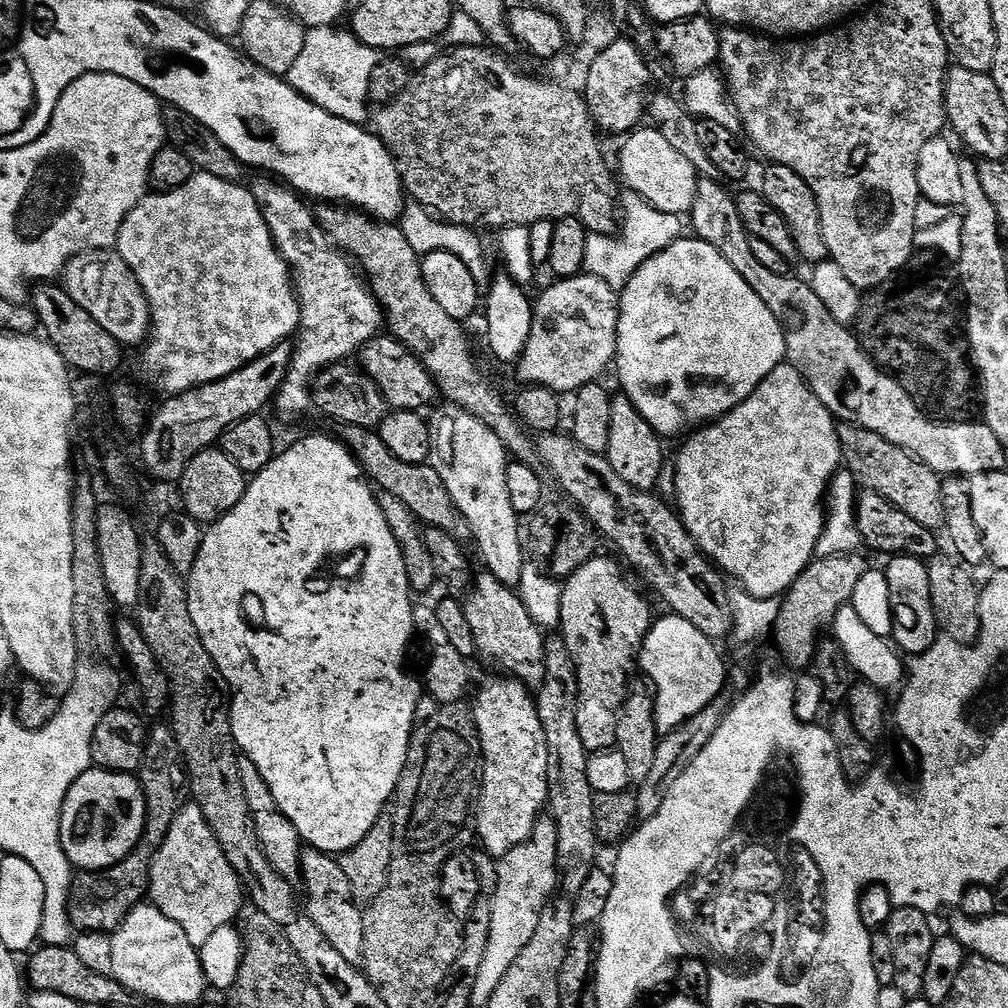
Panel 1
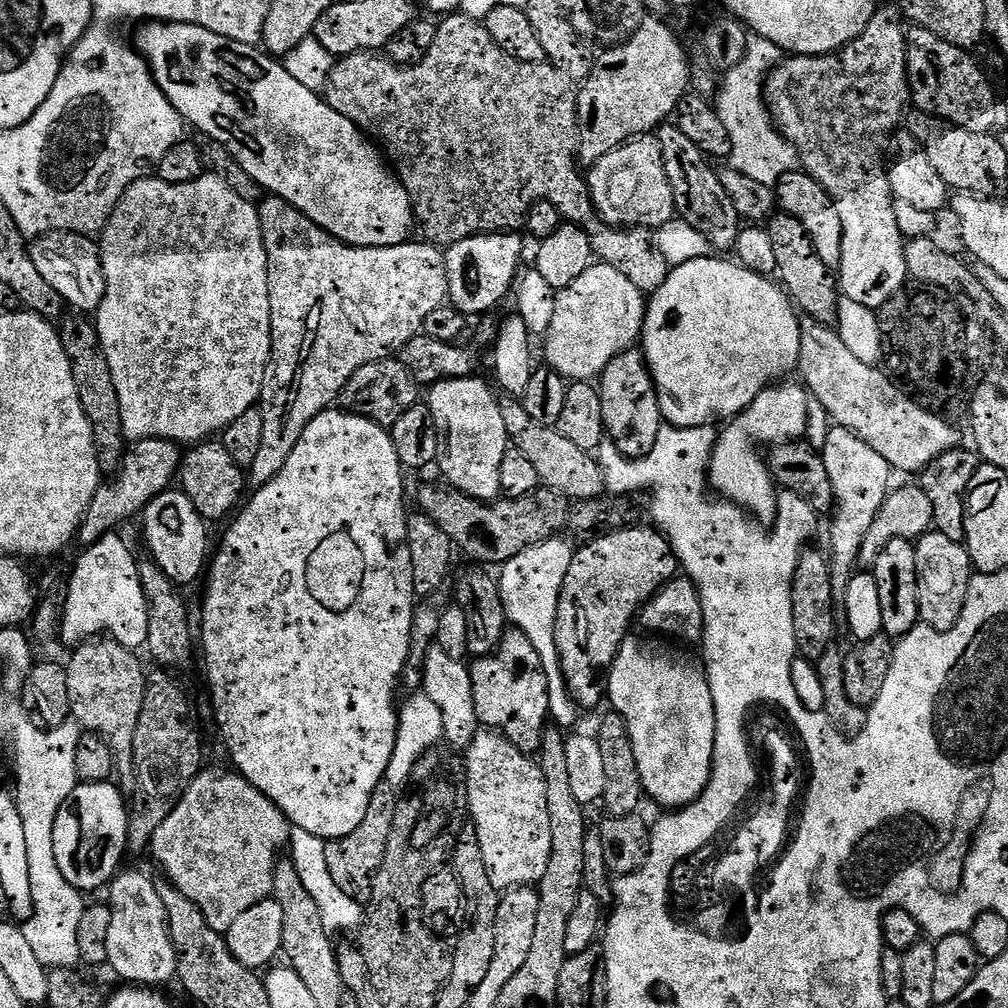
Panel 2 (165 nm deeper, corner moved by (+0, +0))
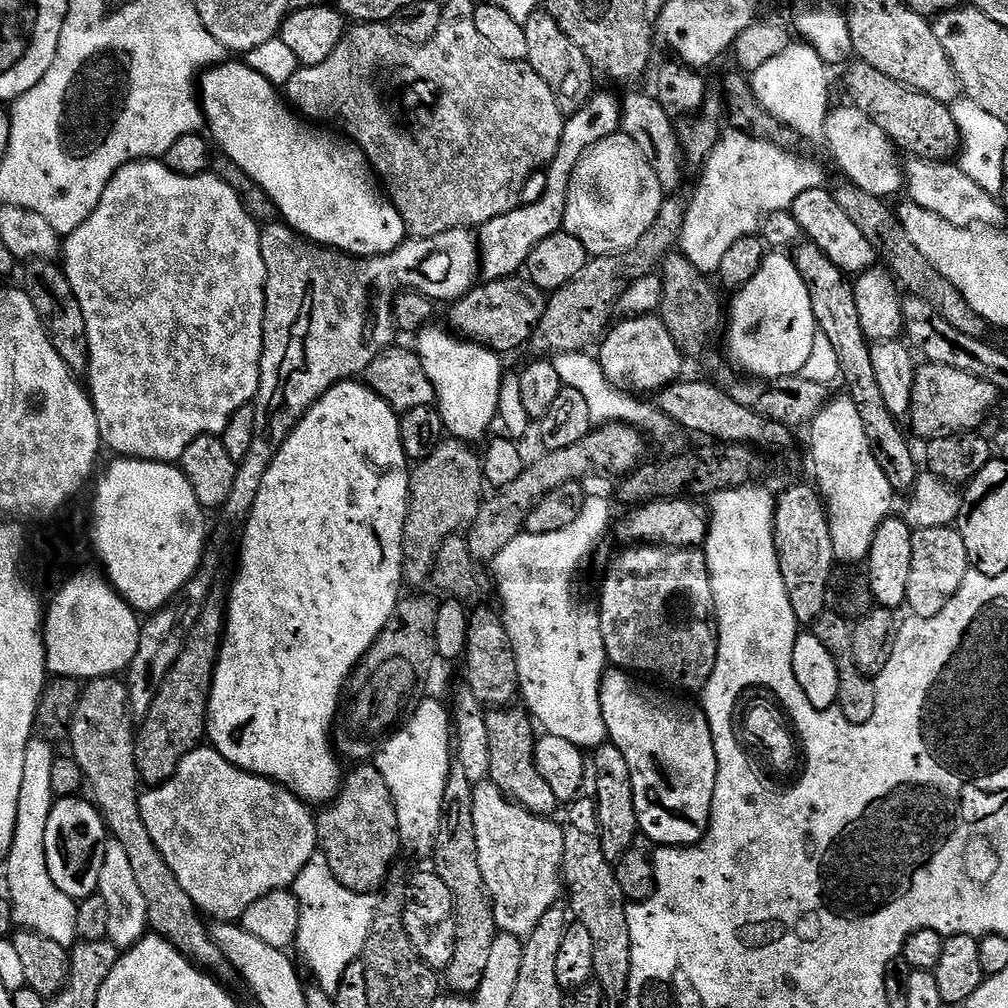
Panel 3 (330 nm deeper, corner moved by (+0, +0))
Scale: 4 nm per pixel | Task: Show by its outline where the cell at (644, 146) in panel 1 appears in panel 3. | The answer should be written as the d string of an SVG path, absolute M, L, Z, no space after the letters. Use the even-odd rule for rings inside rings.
M621 130L590 146L590 150L586 150L586 154L578 162L574 178L570 182L563 231L574 234L578 242L586 246L589 257L610 256L623 252L633 248L638 238L642 238L642 234L646 234L646 230L654 226L665 199L666 193L662 182L658 182L658 174L654 174L654 166L650 166L646 154L638 150L638 142L634 142L634 138L630 138Z

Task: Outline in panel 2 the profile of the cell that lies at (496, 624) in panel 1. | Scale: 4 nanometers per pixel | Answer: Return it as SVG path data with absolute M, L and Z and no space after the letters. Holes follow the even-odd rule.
M509 627L505 631L504 637L500 639L496 651L491 652L489 656L473 659L470 664L470 671L474 686L474 704L481 725L485 729L499 732L514 746L518 746L518 750L529 754L539 753L540 743L550 724L548 711L550 694L548 693L547 674L543 668L542 660L526 634L521 629Z

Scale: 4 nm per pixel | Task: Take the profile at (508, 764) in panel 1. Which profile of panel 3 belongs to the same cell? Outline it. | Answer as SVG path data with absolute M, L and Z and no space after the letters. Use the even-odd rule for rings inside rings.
M485 782L474 787L474 838L478 838L478 866L482 866L482 878L484 879L484 885L488 887L488 896L492 899L496 927L500 932L508 932L511 936L519 936L521 938L528 937L538 926L538 922L542 922L542 916L546 914L546 910L557 907L559 900L556 899L559 896L561 899L562 869L564 866L564 829L559 823L555 824L554 821L555 819L547 816L536 816L530 810L526 810L521 804L515 804L494 783Z

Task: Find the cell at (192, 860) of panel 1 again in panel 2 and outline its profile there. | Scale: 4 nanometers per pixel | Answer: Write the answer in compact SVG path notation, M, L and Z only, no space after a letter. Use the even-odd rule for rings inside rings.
M201 770L194 782L190 782L186 794L178 802L170 818L166 818L162 826L158 826L150 852L151 855L156 855L157 862L164 867L164 872L168 875L165 877L170 883L179 892L186 894L186 898L190 898L190 902L194 902L198 910L202 910L206 922L210 922L214 930L226 934L230 926L234 926L235 920L246 914L246 910L250 910L250 906L271 897L276 862L281 855L280 848L289 847L289 831L290 825L282 810L278 810L278 806L274 806L274 802L266 798L266 794L259 792L243 776L232 770Z

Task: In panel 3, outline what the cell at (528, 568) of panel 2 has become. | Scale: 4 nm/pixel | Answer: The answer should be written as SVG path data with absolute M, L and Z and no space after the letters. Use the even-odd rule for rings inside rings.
M608 496L585 497L582 512L570 526L551 534L530 535L523 532L510 542L501 554L495 556L490 566L494 570L494 578L504 606L502 618L507 637L510 638L511 648L515 652L515 662L518 665L521 701L529 715L547 735L565 739L581 750L595 750L607 741L608 731L601 714L600 690L601 679L608 668L608 655L605 638L602 636L599 611L595 609L574 611L570 632L567 627L570 620L568 604L572 596L574 573L593 552L600 538L611 529L610 502Z

